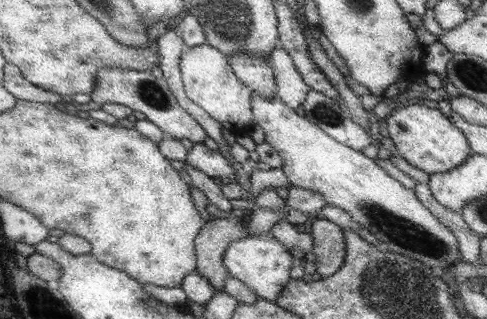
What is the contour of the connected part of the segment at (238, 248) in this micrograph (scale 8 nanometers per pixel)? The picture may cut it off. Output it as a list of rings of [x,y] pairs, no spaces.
[[[270,232],[242,237],[232,243],[224,256],[224,264],[230,272],[230,277],[244,283],[251,288],[257,297],[266,301],[278,302],[282,290],[290,282],[290,269],[293,267],[292,255],[284,244],[274,238]]]

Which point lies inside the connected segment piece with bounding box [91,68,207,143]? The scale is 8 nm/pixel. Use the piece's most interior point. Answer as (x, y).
(140, 90)

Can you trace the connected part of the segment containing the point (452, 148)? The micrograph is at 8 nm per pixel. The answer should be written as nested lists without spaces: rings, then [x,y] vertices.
[[[419,103],[398,107],[389,113],[386,122],[389,137],[396,146],[396,154],[429,175],[455,169],[470,156],[471,146],[468,146],[466,135],[455,124],[450,124],[450,120],[438,108],[430,110]]]

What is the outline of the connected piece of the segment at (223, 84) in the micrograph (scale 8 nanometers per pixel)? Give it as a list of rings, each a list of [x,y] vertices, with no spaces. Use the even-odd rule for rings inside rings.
[[[198,45],[182,51],[181,70],[186,96],[202,107],[222,128],[234,134],[248,134],[254,125],[254,104],[252,90],[235,74],[230,58],[216,47]]]

